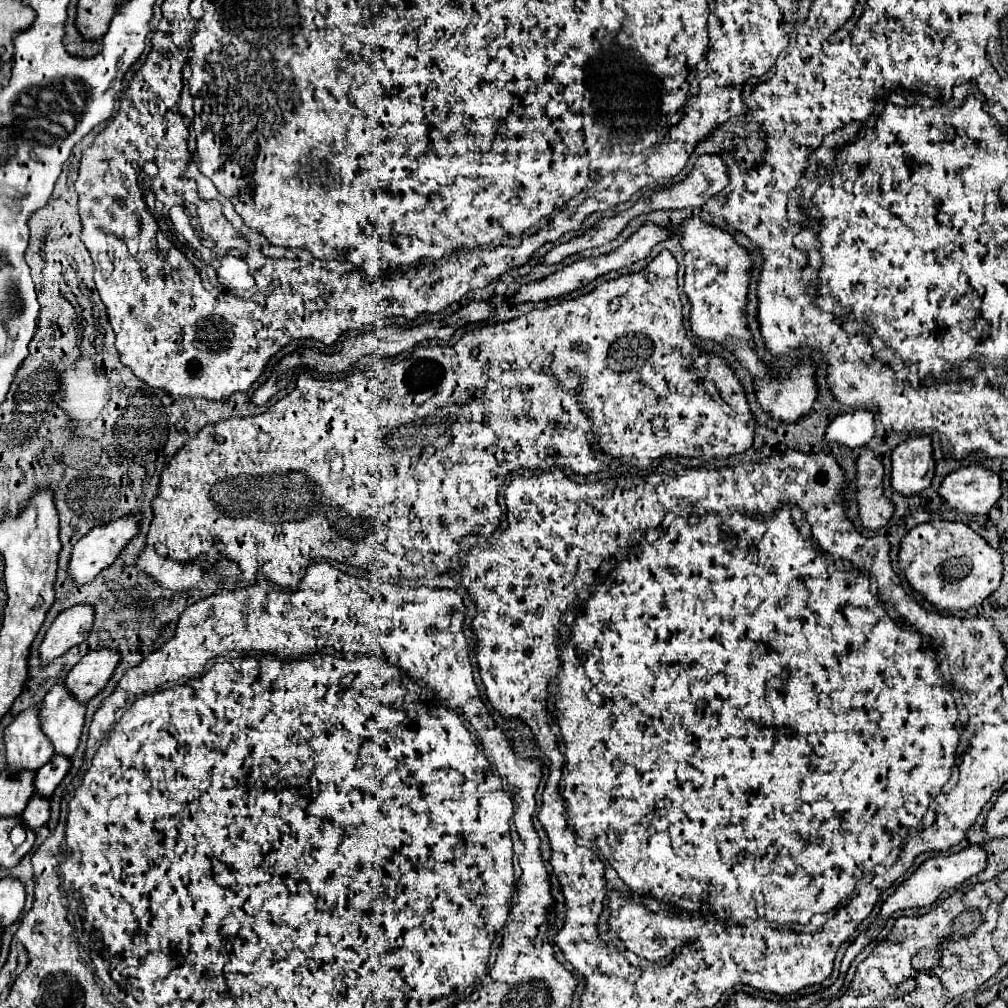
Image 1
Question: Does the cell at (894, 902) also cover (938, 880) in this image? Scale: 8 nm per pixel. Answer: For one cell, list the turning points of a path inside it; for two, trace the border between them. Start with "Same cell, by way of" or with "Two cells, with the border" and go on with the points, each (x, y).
Same cell, by way of (936, 878)

